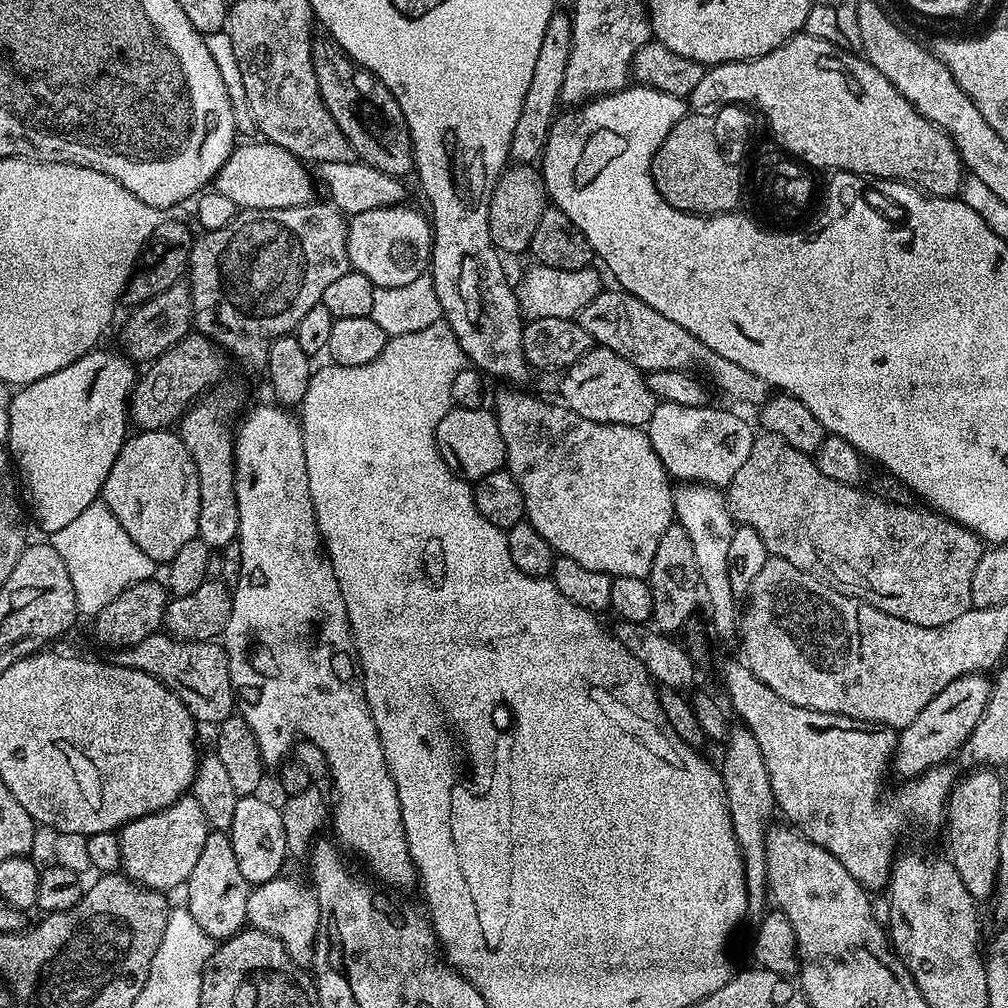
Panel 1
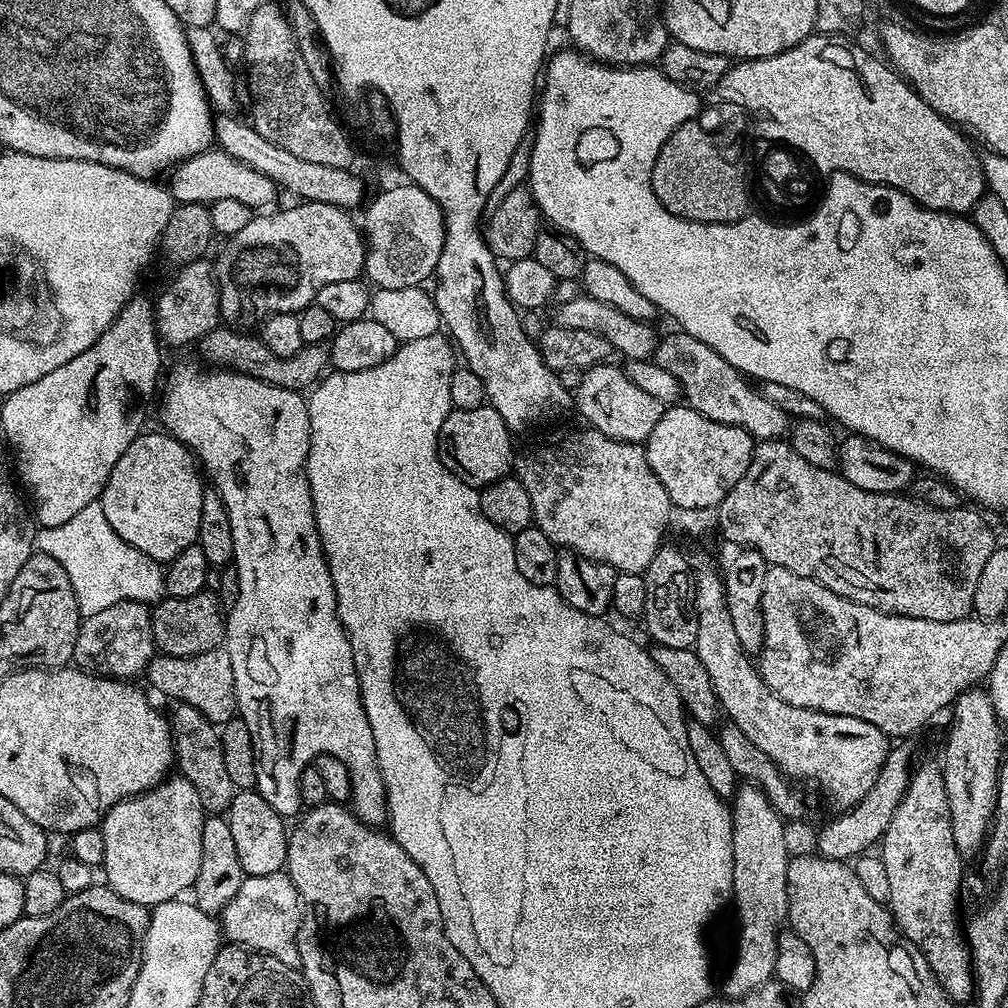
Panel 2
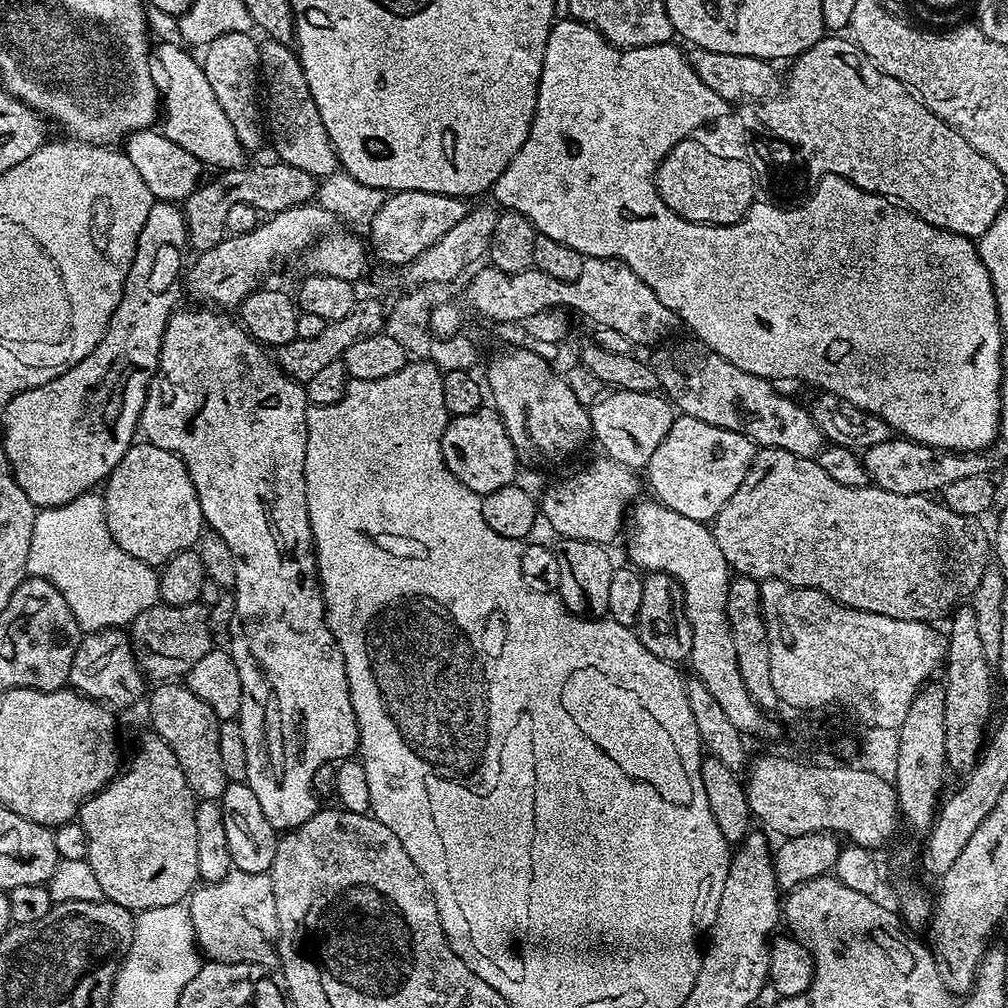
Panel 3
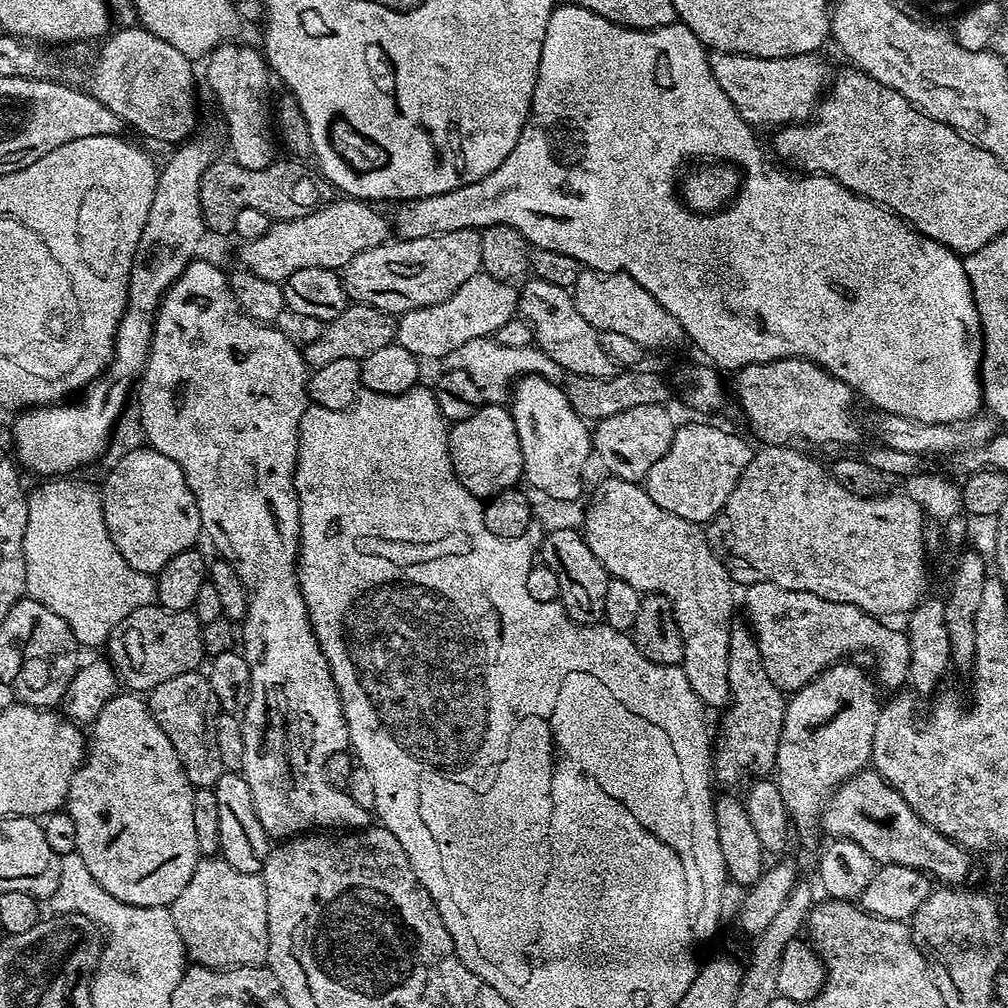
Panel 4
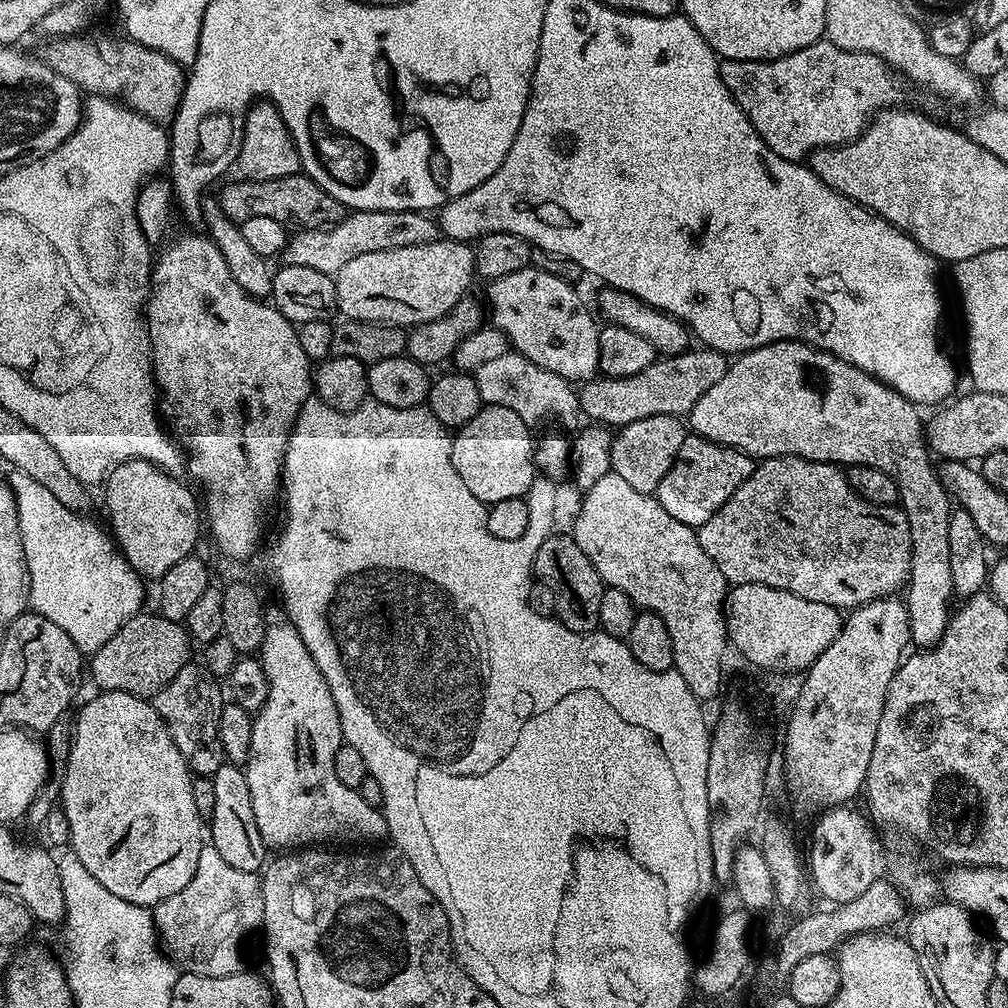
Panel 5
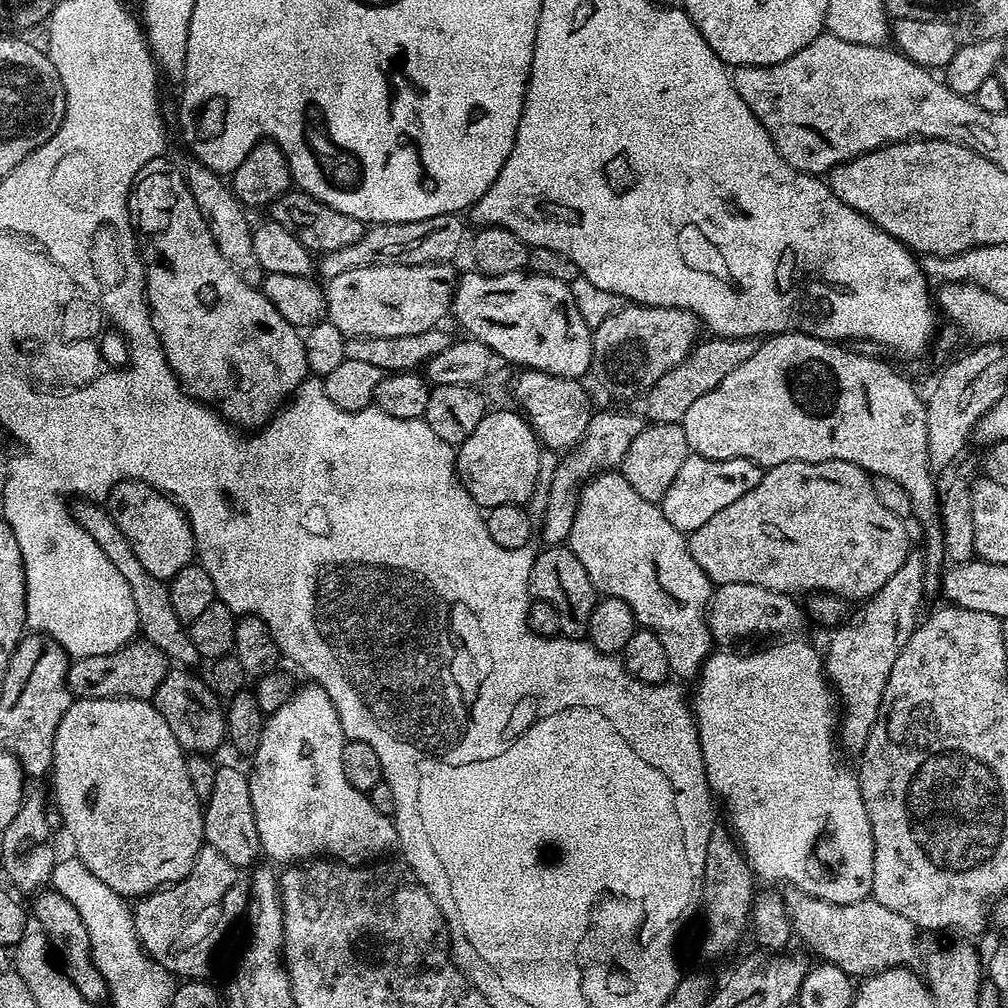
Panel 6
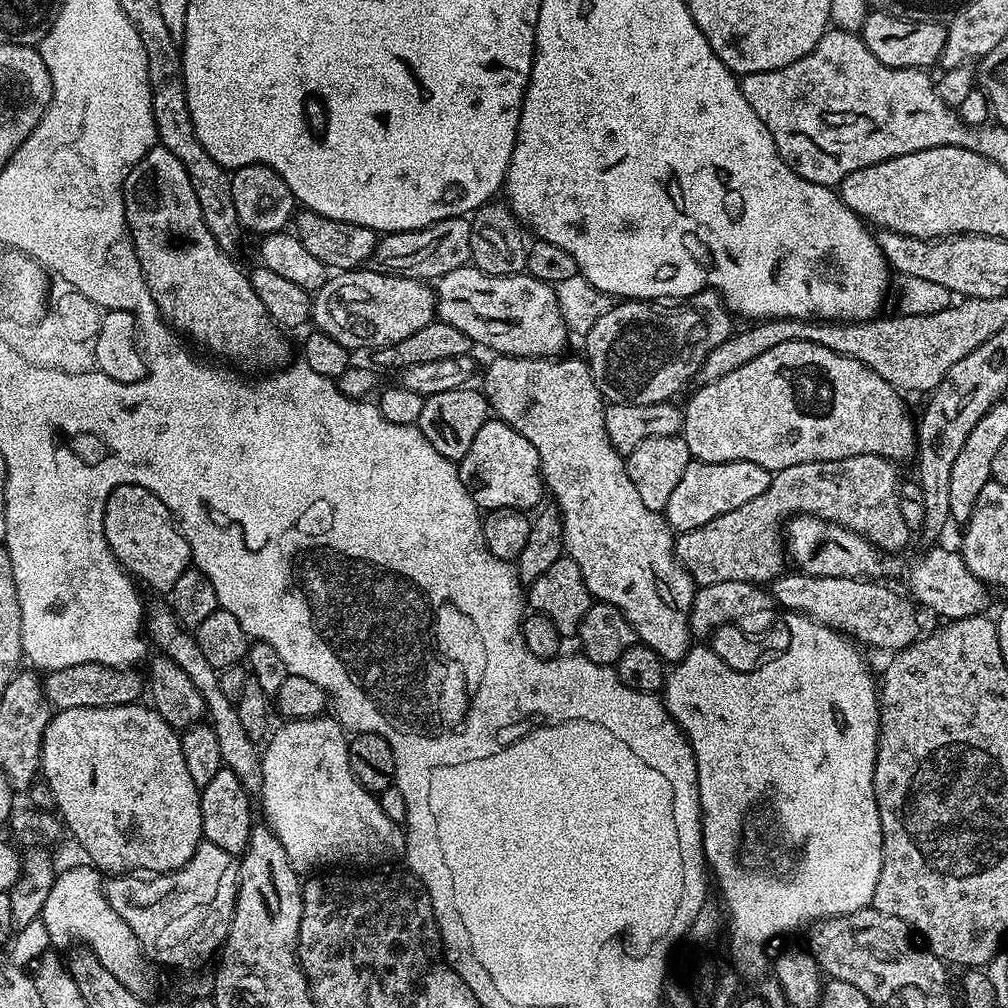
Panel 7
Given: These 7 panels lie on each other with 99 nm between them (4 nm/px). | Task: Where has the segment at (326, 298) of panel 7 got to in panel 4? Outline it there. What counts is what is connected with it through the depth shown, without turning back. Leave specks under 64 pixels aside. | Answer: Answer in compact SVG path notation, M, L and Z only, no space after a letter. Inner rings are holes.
M474 228L454 230L450 234L438 234L430 238L414 238L413 240L392 238L386 244L379 244L370 250L362 250L362 254L358 254L358 258L351 260L342 269L342 279L351 303L365 304L374 306L383 312L401 314L416 311L420 307L432 307L436 303L450 298L468 278L481 271L481 262L480 232Z

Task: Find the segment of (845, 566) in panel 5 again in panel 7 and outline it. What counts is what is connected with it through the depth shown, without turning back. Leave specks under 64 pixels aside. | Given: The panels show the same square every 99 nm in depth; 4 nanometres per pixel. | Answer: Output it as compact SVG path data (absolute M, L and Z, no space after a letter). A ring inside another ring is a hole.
M858 452L850 458L830 462L802 462L798 466L786 466L786 470L775 473L770 486L766 486L758 498L746 502L746 506L730 510L730 514L722 514L706 522L706 526L679 533L674 540L676 559L700 586L714 582L767 585L785 571L786 553L782 543L782 529L793 516L817 516L829 520L857 532L885 554L900 554L908 544L910 530L906 522L902 522L902 514L898 510L896 468L893 461L887 460L885 456L875 456L872 452Z

